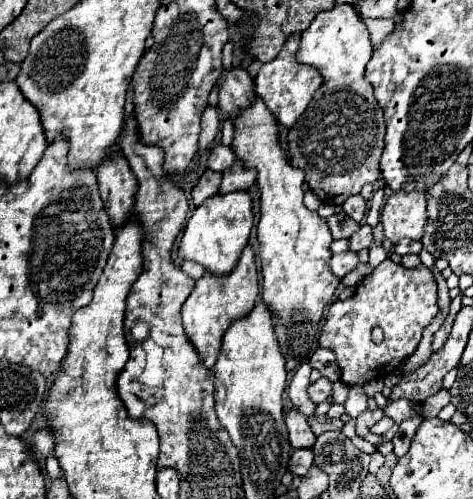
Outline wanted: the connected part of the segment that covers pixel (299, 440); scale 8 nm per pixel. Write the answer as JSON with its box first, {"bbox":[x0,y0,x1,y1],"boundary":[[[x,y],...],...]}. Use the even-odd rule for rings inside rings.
{"bbox":[284,407,316,447],"boundary":[[[292,407],[290,411],[286,411],[284,419],[286,419],[286,425],[288,425],[292,447],[312,447],[314,445],[316,435],[312,433],[312,429],[308,425],[308,417],[302,411]]]}

